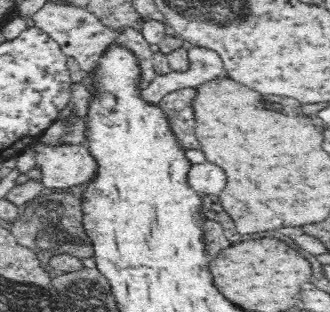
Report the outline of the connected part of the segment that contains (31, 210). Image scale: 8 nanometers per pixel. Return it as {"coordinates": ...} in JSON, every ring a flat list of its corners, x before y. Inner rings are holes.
{"coordinates":[[57,190,46,196,38,195,34,200,26,203,26,208,22,210,19,219,32,228,30,230,32,234,26,232,26,236,32,238,34,246,39,247,41,242,53,248,56,253,74,256,79,259,92,258,92,256,95,256,94,247,92,247,92,239,88,237,88,233,86,233,82,224,81,204,82,199,77,198,74,194],[54,226,58,226,58,230,54,231],[52,232,56,232,56,234,52,234]]}

